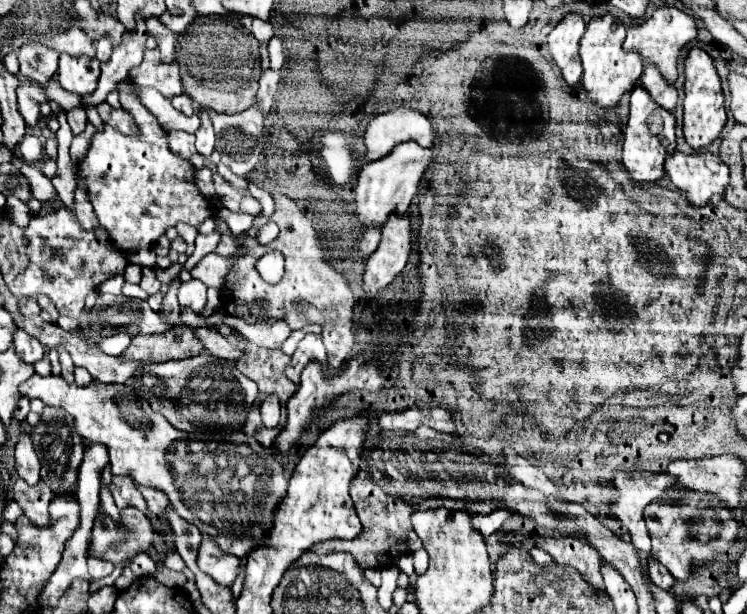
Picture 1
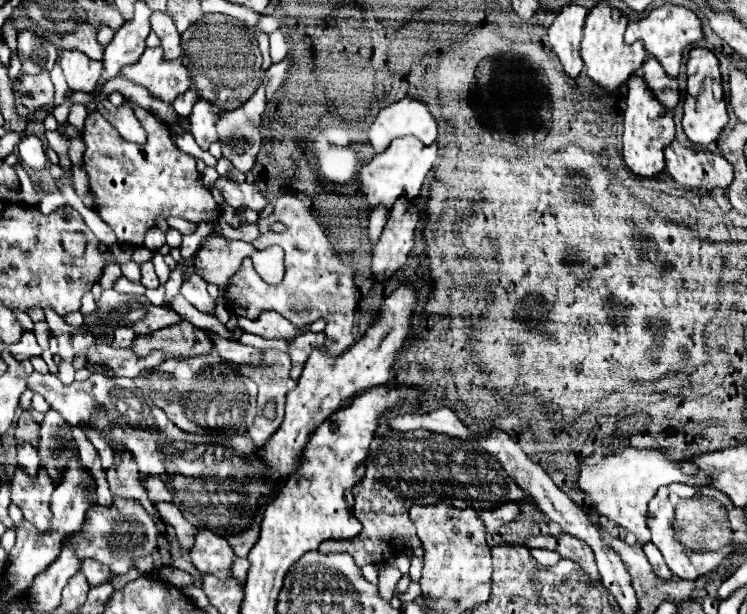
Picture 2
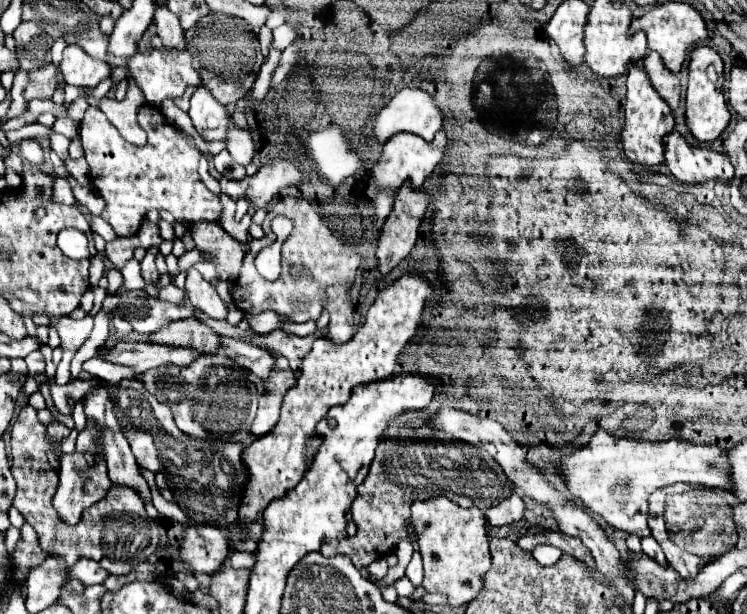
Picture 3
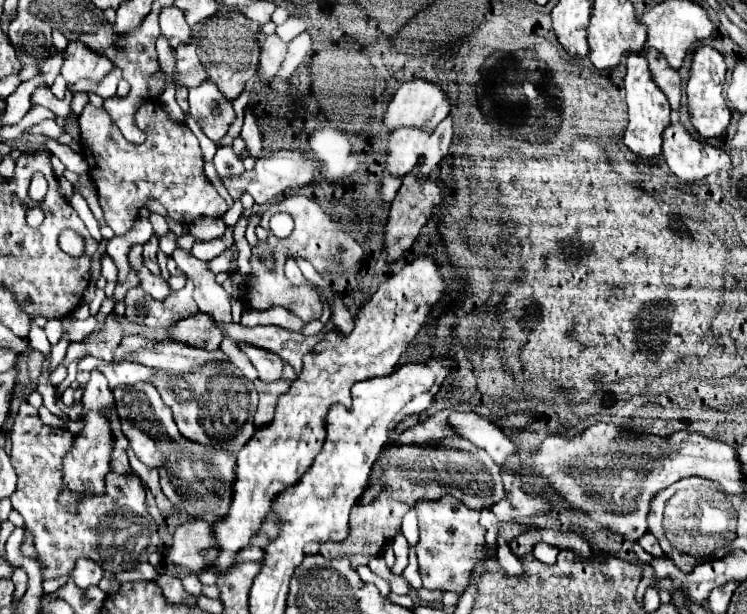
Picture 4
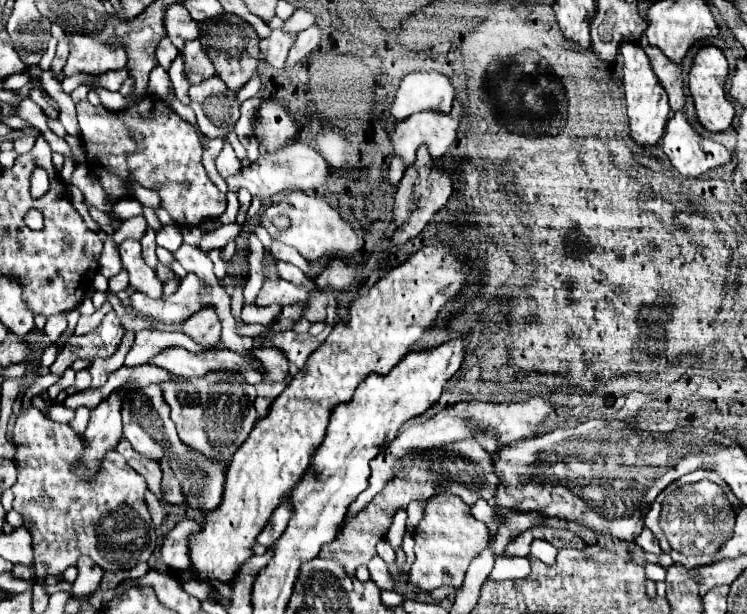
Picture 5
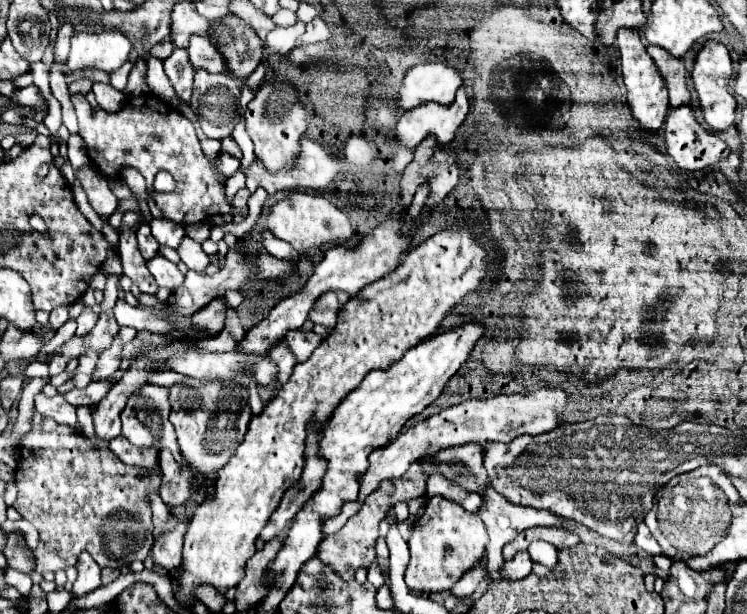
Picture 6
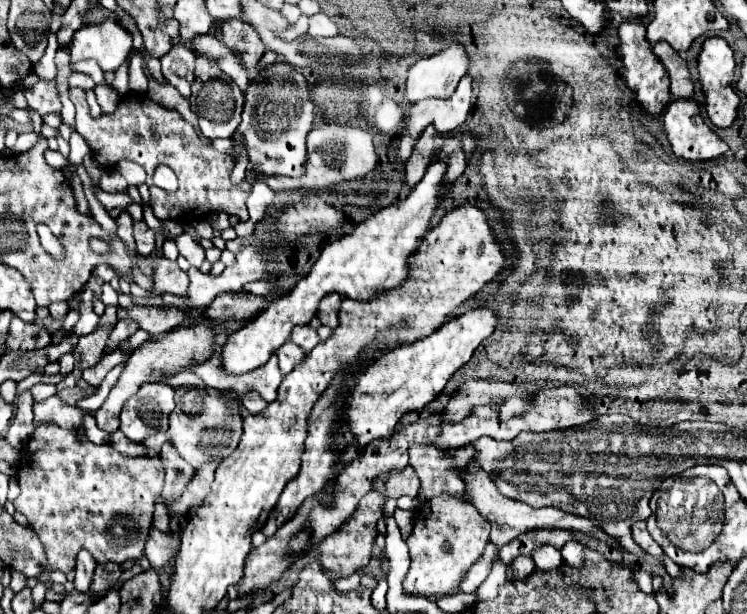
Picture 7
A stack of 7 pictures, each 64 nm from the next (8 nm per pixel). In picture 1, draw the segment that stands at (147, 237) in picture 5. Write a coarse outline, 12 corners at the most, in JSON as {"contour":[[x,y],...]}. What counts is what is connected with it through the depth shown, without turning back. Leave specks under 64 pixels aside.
{"contour":[[142,268],[142,286],[148,294],[160,292],[152,268]]}

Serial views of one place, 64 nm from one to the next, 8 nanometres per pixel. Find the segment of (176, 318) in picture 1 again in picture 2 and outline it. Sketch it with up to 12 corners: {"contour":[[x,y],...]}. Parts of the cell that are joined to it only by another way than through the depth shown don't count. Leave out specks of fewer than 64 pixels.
{"contour":[[186,266],[174,268],[166,282],[164,306],[170,306],[182,286]]}

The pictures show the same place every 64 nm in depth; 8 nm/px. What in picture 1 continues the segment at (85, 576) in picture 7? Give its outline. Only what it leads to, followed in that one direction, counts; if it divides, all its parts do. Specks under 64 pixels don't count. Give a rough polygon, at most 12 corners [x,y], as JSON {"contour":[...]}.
{"contour":[[98,558],[88,560],[90,580],[108,576],[114,566]]}

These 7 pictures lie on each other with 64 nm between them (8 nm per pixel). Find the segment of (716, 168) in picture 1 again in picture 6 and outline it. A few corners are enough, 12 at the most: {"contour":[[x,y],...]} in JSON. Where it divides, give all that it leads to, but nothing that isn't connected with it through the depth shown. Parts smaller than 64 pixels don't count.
{"contour":[[690,104],[670,108],[666,150],[692,172],[730,148],[708,132]]}

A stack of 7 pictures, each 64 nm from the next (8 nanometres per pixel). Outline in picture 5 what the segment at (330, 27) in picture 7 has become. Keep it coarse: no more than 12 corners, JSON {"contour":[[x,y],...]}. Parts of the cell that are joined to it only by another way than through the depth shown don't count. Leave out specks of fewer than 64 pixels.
{"contour":[[318,24],[298,34],[286,64],[294,66],[302,56],[318,48],[322,30]]}

